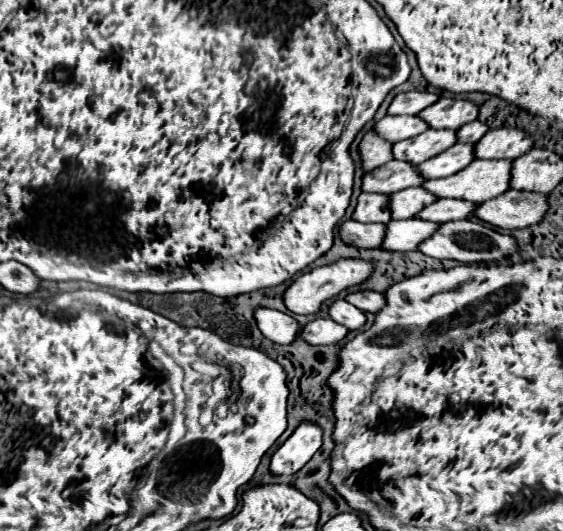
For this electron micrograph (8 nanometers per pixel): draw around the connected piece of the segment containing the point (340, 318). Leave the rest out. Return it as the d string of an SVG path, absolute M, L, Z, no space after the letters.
M336 300L336 302L332 302L330 308L328 308L328 316L330 316L334 322L346 326L348 330L358 330L358 328L366 322L364 312L358 310L356 306L352 306L352 304L346 302L346 300Z

